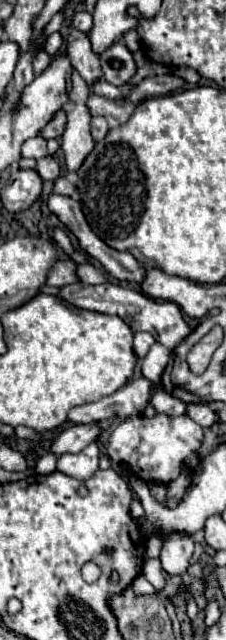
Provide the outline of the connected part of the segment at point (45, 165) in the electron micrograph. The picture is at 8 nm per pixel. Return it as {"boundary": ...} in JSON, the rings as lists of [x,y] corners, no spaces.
{"boundary":[[[50,155],[38,159],[36,171],[38,171],[38,175],[40,175],[42,179],[46,179],[46,181],[54,181],[54,179],[58,179],[58,175],[60,175],[58,161],[56,161],[54,157],[50,157]]]}

